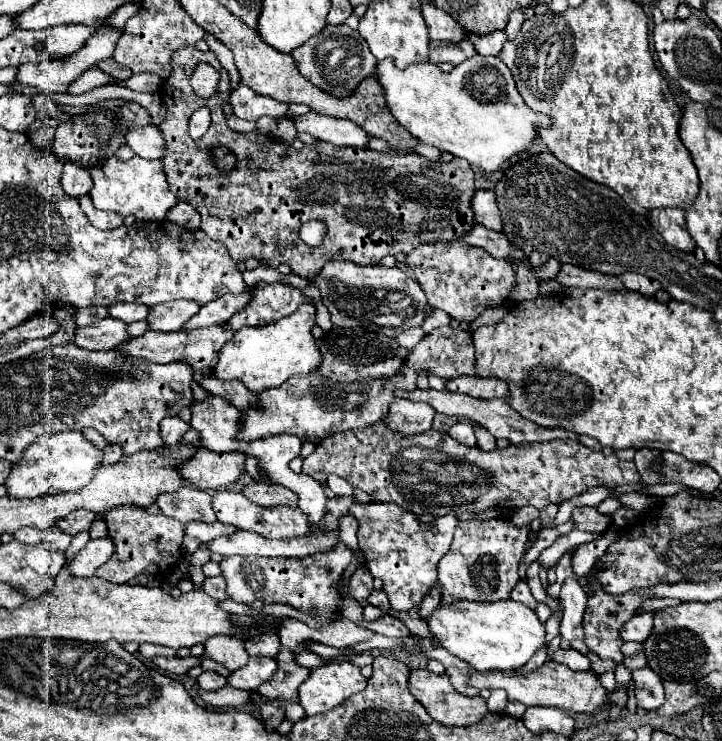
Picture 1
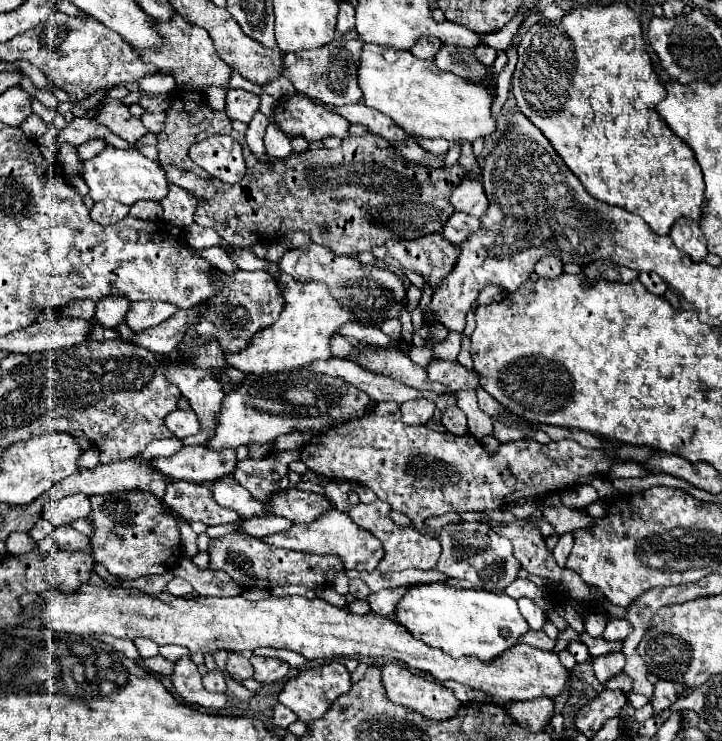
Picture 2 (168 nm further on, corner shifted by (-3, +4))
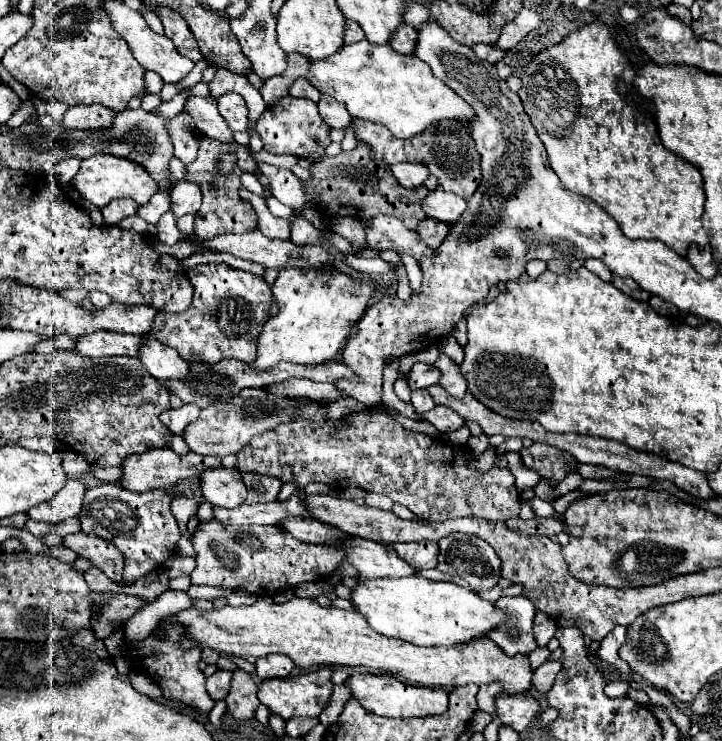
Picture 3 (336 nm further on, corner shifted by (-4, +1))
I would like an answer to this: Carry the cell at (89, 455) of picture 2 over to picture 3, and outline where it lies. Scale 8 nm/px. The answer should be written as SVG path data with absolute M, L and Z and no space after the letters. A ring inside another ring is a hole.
M67 450L67 452L61 452L59 456L61 456L61 466L63 466L63 470L65 470L67 476L79 478L79 476L91 472L91 464L85 460L83 454Z

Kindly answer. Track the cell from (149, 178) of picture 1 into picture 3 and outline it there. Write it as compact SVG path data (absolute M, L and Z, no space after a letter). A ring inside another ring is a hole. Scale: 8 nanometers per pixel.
M95 154L87 160L81 162L79 172L71 180L73 188L79 192L79 196L87 202L91 202L97 208L103 208L115 198L133 198L139 204L147 204L151 196L157 192L157 184L151 180L151 176L141 168L139 164L127 160L127 158L117 158L109 154Z

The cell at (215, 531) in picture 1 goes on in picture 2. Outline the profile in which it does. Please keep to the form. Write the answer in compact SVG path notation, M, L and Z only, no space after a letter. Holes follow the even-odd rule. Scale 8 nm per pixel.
M264 515L264 517L252 517L252 519L242 519L242 523L238 523L238 533L246 533L246 535L254 535L254 537L264 537L270 533L278 533L278 531L286 531L286 527L290 527L292 523L288 519L282 519L278 515Z

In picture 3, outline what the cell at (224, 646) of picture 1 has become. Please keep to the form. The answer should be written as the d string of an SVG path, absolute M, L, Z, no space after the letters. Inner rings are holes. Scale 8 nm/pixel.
M235 670L233 680L231 680L231 690L229 690L225 702L227 702L227 712L235 720L255 718L259 700L257 700L257 684L255 684L253 676L243 670Z

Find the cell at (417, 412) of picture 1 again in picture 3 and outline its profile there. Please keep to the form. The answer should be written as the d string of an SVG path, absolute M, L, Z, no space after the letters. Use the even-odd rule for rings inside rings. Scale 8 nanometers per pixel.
M421 388L421 390L413 390L413 392L411 392L411 404L415 406L415 410L417 410L419 414L423 414L423 412L431 410L431 406L435 406L431 394L429 394L425 388Z

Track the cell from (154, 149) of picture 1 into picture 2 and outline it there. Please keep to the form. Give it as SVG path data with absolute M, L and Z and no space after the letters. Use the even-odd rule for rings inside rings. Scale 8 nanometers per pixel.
M106 99L104 107L100 109L96 119L130 143L136 143L138 139L142 139L148 133L146 127L142 125L142 121L138 117L132 117L128 107L122 105L120 99Z

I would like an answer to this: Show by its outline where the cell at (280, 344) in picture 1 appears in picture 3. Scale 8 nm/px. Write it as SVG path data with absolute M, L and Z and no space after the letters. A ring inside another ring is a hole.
M325 266L317 272L315 268L281 270L273 284L273 294L281 308L275 318L265 322L259 336L257 360L251 366L267 370L281 360L295 364L323 364L333 360L371 304L375 292L377 288L367 280L333 266Z

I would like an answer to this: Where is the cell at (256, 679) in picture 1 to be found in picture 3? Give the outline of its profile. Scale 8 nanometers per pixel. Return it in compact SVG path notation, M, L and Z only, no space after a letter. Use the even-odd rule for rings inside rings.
M269 654L257 660L255 664L255 672L261 680L269 680L269 678L287 678L289 672L293 670L293 662L287 656L281 654Z

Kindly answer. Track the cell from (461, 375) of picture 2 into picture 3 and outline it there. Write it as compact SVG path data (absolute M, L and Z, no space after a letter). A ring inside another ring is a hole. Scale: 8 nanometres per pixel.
M417 362L417 364L413 364L413 368L407 374L407 384L409 384L411 390L415 390L415 388L427 388L431 384L437 384L439 376L441 374L439 374L439 370L435 366Z

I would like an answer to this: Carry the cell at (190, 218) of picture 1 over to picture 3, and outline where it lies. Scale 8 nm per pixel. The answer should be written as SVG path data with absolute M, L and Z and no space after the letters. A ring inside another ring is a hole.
M177 182L171 192L171 210L179 218L183 214L197 214L201 206L201 188L193 182Z

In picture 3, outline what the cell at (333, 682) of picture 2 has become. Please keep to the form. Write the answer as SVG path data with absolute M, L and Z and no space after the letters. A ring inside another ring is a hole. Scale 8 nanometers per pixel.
M319 668L309 674L299 674L293 678L273 678L273 680L263 680L257 698L261 704L269 708L271 714L281 716L283 720L291 720L295 716L309 716L317 718L321 710L327 706L329 696L333 692L333 682L331 682L331 670L329 668Z

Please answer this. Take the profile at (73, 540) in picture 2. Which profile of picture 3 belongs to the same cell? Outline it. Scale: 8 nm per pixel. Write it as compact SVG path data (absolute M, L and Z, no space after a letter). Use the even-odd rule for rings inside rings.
M71 534L63 538L65 546L71 548L77 556L87 558L91 564L101 568L107 578L115 584L123 584L123 556L111 542L103 542L103 538L95 538L93 534Z

